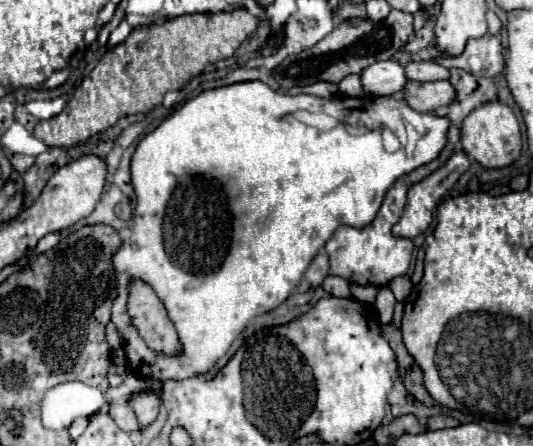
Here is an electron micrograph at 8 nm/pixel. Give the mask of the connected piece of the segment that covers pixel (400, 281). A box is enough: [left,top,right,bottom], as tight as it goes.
[387,276,413,302]

